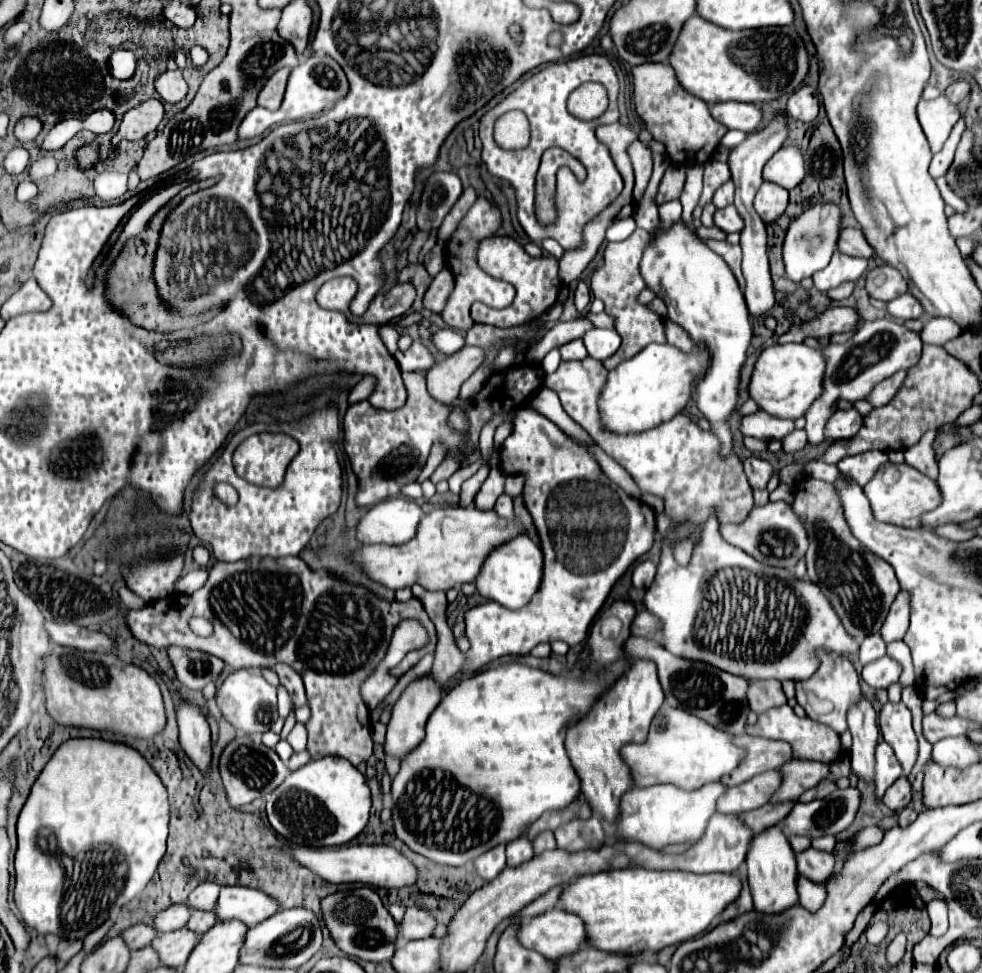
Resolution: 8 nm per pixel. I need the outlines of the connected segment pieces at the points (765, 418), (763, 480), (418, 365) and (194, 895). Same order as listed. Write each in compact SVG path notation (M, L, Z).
M765 411L745 415L739 425L739 431L743 433L743 437L755 437L755 439L763 439L763 441L783 439L793 429L795 429L793 421L771 417Z
M753 455L753 457L747 457L743 461L743 465L745 465L745 475L747 475L751 487L753 489L765 489L769 479L771 479L771 475L773 475L771 463Z
M413 341L413 345L407 351L397 351L393 357L397 359L401 371L421 371L433 365L433 357L429 355L427 347L419 341Z
M205 881L197 889L191 891L191 895L187 897L187 903L191 903L193 909L215 909L219 889L221 889L221 885Z

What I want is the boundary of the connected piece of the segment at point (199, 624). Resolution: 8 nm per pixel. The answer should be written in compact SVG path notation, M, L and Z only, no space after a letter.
M195 617L191 619L191 629L197 633L197 635L211 635L211 623L203 617Z

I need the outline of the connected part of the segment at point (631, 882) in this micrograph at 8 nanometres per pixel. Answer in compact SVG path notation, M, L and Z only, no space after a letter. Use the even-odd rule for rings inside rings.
M625 867L575 879L575 883L563 887L559 903L563 911L571 911L573 915L579 915L583 919L583 925L587 927L587 939L591 939L591 947L635 955L641 951L661 951L667 945L677 945L697 937L699 933L705 933L713 917L717 917L731 901L735 901L739 897L739 891L741 877L735 873L695 875L685 871L651 871L643 867Z

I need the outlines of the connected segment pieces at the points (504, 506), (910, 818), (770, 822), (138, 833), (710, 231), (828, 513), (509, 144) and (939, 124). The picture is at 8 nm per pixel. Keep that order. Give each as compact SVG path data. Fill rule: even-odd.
M503 493L497 503L495 503L495 513L501 517L501 519L515 519L515 513L513 513L513 499Z
M910 802L907 807L905 807L899 813L899 826L905 828L909 826L918 816L914 802Z
M787 801L787 803L767 803L759 809L745 813L743 819L747 819L747 827L751 827L751 831L761 833L761 831L781 823L789 815L791 809L793 809L791 801Z
M75 737L67 739L55 755L49 759L47 767L39 773L39 779L33 783L31 793L27 797L27 803L23 805L17 821L17 853L15 853L15 873L17 873L17 883L15 883L15 903L17 909L25 921L27 927L37 929L41 935L53 933L65 939L81 939L101 923L105 923L113 911L113 907L123 907L127 901L137 897L145 885L151 881L161 857L165 855L165 841L167 841L167 823L169 823L169 799L167 799L167 789L159 775L155 775L155 769L135 751L133 747L127 747L123 743L107 741L107 739L93 739L93 737ZM69 857L67 869L63 867L61 859Z
M703 225L697 229L697 233L699 233L701 239L717 239L717 241L723 241L725 235L727 235L721 229L717 229L717 227L703 227Z
M811 477L805 479L805 487L797 487L795 491L793 509L803 519L809 533L809 551L805 557L809 581L815 583L823 595L827 595L845 631L855 641L863 641L867 635L879 633L889 607L901 589L893 567L867 551L867 547L851 535L833 483L815 481Z
M509 111L501 115L495 123L493 137L501 149L507 149L507 151L525 149L529 145L529 121L525 113Z
M943 95L933 101L921 101L917 105L917 115L933 153L941 151L953 125L961 119L959 109L955 105L951 107Z

